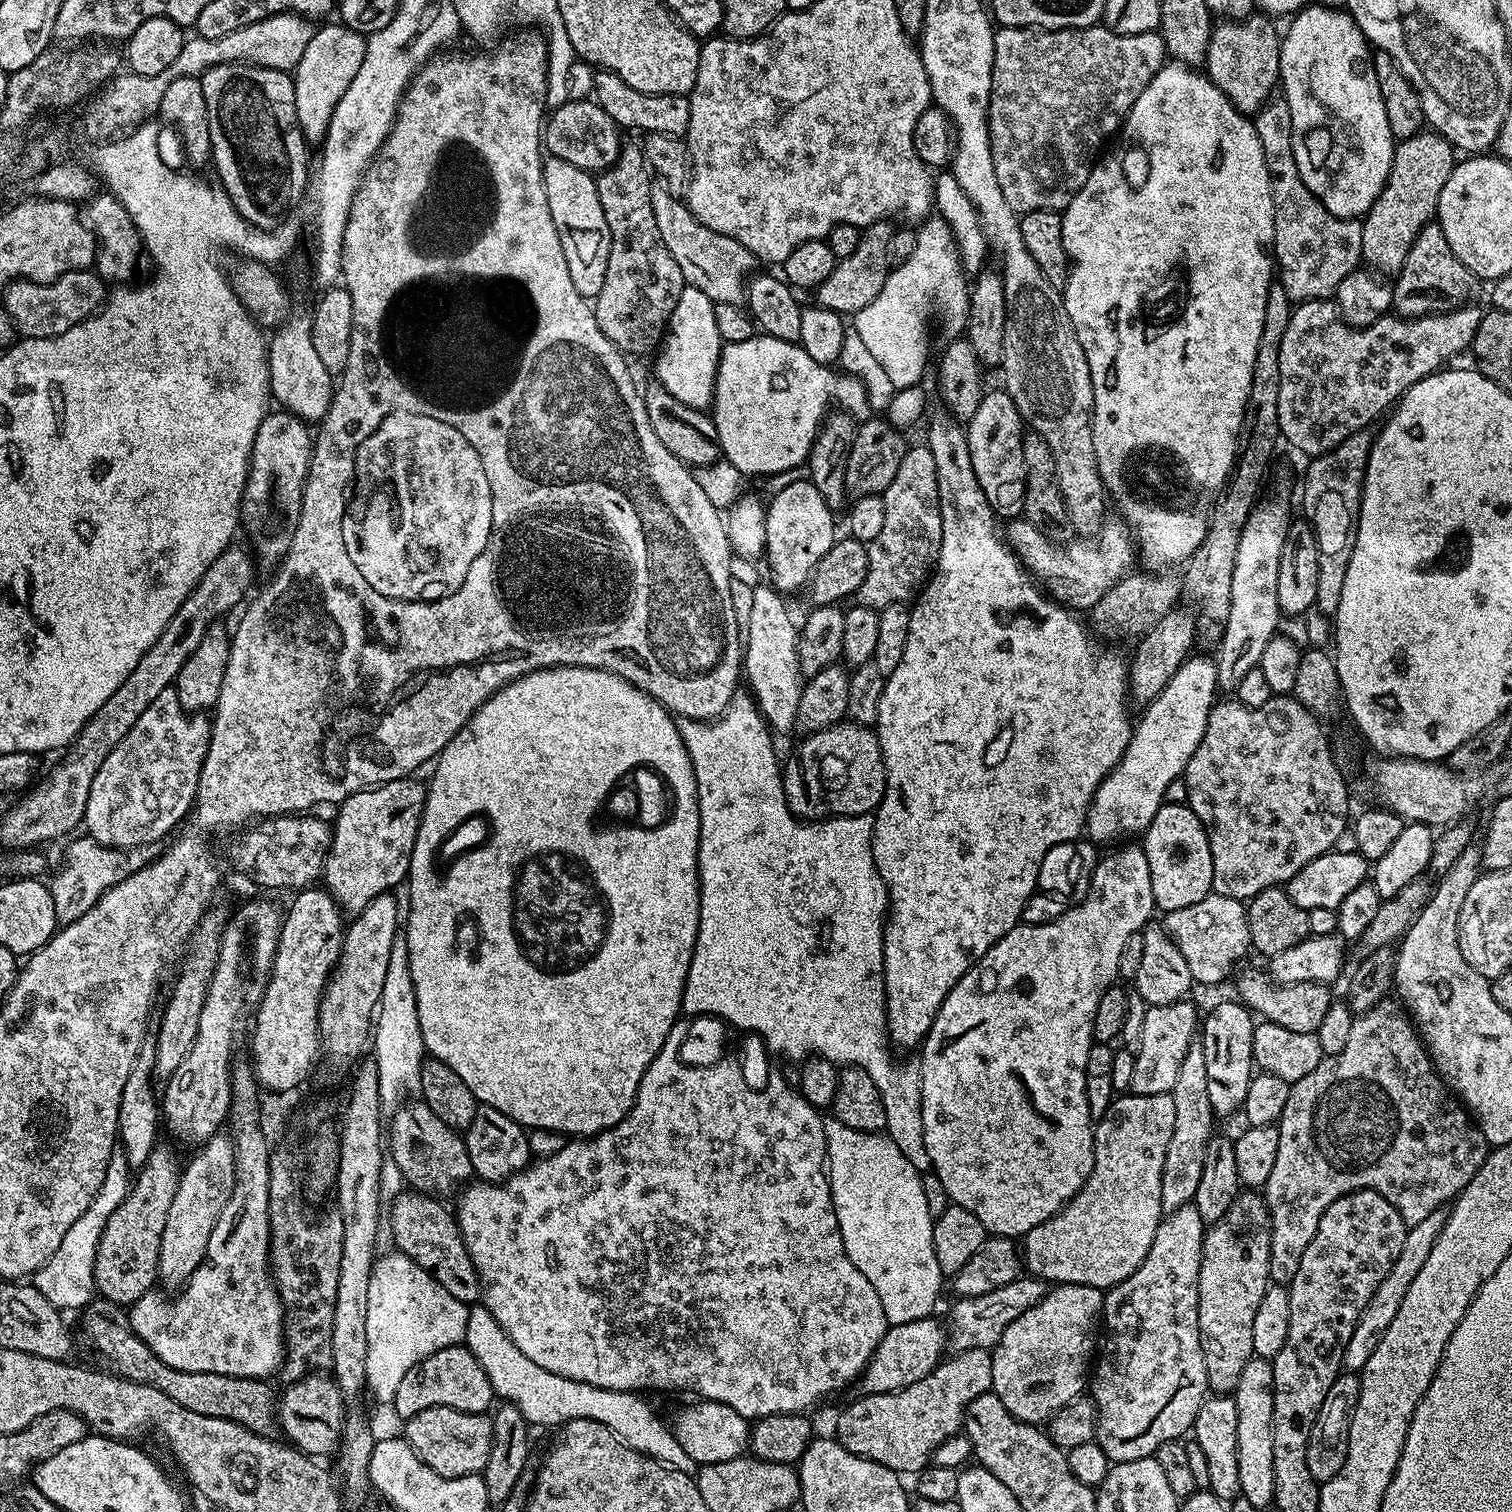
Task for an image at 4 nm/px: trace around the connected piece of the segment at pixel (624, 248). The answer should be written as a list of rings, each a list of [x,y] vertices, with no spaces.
[[[625,143],[616,161],[596,176],[598,202],[602,202],[602,214],[606,214],[606,226],[612,241],[606,262],[606,282],[602,282],[602,290],[598,290],[594,298],[594,311],[602,334],[606,334],[612,345],[629,357],[657,351],[668,320],[674,314],[674,306],[686,286],[682,270],[678,270],[678,262],[674,262],[674,254],[666,250],[666,242],[662,242],[662,234],[658,234],[658,222],[654,222],[653,187],[654,176],[644,161],[644,149],[639,143]]]

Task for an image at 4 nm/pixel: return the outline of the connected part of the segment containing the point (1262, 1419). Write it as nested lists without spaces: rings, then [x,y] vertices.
[[[1253,1355],[1242,1369],[1234,1391],[1238,1412],[1237,1456],[1239,1495],[1258,1510],[1274,1504],[1274,1370],[1271,1360]]]

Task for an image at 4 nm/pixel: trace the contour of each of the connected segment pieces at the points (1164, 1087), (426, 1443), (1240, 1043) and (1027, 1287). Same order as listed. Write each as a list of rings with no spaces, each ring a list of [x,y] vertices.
[[[1191,999],[1175,1000],[1169,1004],[1153,1004],[1146,1014],[1146,1022],[1142,1022],[1142,1042],[1135,1052],[1134,1078],[1131,1095],[1162,1094],[1171,1092],[1177,1081],[1178,1070],[1186,1057],[1187,1048],[1198,1036],[1198,1016]]]
[[[431,1408],[407,1417],[402,1431],[416,1453],[442,1478],[462,1478],[483,1473],[492,1449],[492,1422],[487,1415],[453,1408]]]
[[[1239,999],[1224,1000],[1221,1004],[1216,1004],[1212,1008],[1212,1013],[1202,1020],[1202,1041],[1206,1056],[1207,1071],[1207,1093],[1209,1094],[1210,1104],[1215,1115],[1222,1118],[1231,1112],[1239,1113],[1244,1106],[1246,1090],[1250,1090],[1250,1082],[1254,1075],[1254,1061],[1252,1058],[1252,1043],[1254,1042],[1254,1016],[1249,1009],[1240,1003]]]
[[[1031,1274],[1021,1275],[1014,1282],[1010,1282],[1006,1286],[998,1286],[994,1290],[990,1290],[986,1294],[978,1294],[977,1296],[966,1296],[957,1299],[956,1305],[952,1308],[952,1317],[946,1320],[946,1331],[948,1334],[948,1342],[953,1353],[964,1352],[967,1348],[987,1348],[989,1350],[999,1343],[1003,1336],[1003,1332],[1016,1318],[1025,1314],[1026,1310],[1034,1307],[1049,1291],[1049,1285],[1040,1277]]]

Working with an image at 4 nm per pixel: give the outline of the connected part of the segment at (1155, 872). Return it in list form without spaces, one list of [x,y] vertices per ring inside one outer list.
[[[1161,804],[1158,814],[1154,814],[1150,826],[1142,833],[1142,847],[1146,862],[1150,862],[1150,882],[1154,886],[1156,907],[1161,913],[1182,910],[1212,892],[1214,862],[1208,831],[1187,804]]]

